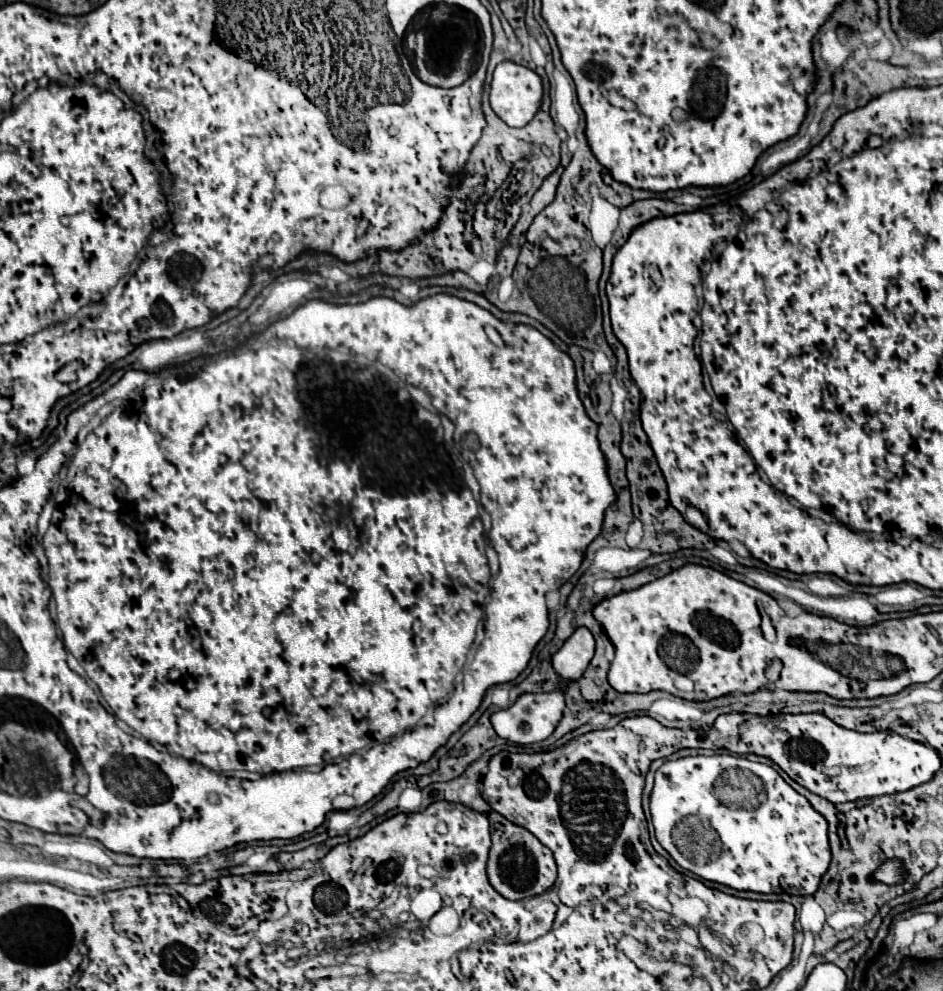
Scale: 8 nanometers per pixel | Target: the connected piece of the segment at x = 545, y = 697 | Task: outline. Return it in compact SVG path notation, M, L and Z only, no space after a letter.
M562 692L522 694L510 708L492 714L490 722L492 722L492 726L494 726L494 730L496 730L496 734L500 738L516 742L516 744L532 744L532 742L546 740L554 732L556 724L562 718L562 710L564 710L564 696L562 696Z

